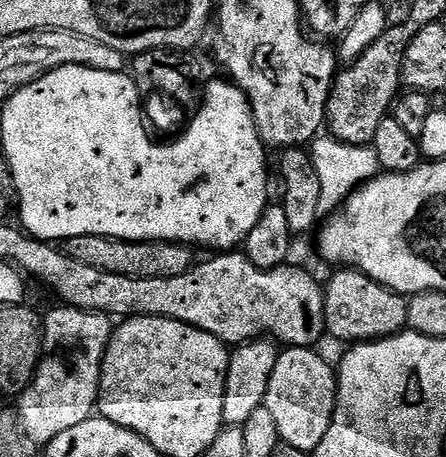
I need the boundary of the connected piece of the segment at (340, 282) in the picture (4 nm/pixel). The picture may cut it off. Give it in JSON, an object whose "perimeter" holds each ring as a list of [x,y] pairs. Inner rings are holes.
{"perimeter":[[[339,269],[328,283],[325,283],[326,334],[340,339],[346,345],[369,343],[372,339],[388,339],[407,327],[409,309],[407,299],[385,285],[373,281],[363,271]]]}

